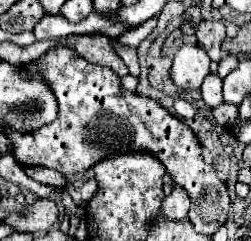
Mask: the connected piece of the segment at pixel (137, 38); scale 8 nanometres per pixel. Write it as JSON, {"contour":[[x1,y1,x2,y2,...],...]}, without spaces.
{"contour":[[154,16,154,18,146,20,146,22,142,22,142,24,136,26,136,28,130,28,130,32,126,32,124,36,120,36,118,40,120,40,122,44,126,44,126,46,138,48,138,44,156,28,156,24,158,24,158,16]]}

